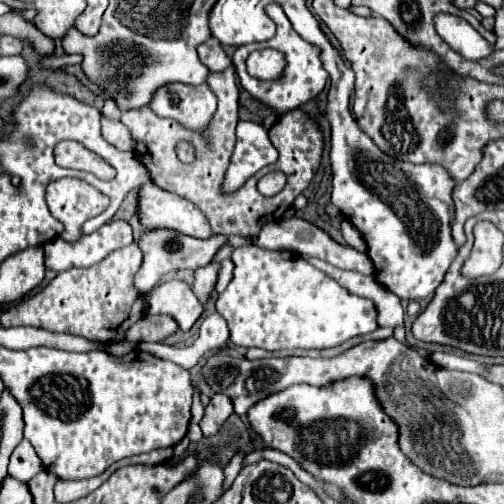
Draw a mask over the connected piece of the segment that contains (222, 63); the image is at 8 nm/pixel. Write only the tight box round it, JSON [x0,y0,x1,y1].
[197,37,231,71]

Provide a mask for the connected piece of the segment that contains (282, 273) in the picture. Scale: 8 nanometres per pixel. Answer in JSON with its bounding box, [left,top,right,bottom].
[217,243,377,351]

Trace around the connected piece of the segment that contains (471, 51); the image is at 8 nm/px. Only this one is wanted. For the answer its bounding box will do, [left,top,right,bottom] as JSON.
[435,13,493,61]

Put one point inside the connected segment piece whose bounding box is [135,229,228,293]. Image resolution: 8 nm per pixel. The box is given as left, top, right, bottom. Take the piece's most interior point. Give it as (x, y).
(163, 251)

